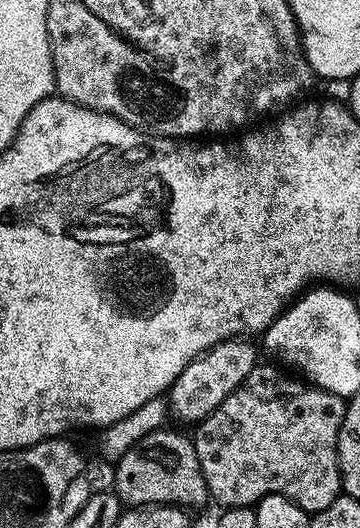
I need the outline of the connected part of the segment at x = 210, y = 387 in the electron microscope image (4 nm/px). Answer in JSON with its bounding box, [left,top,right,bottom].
[171,339,259,423]

